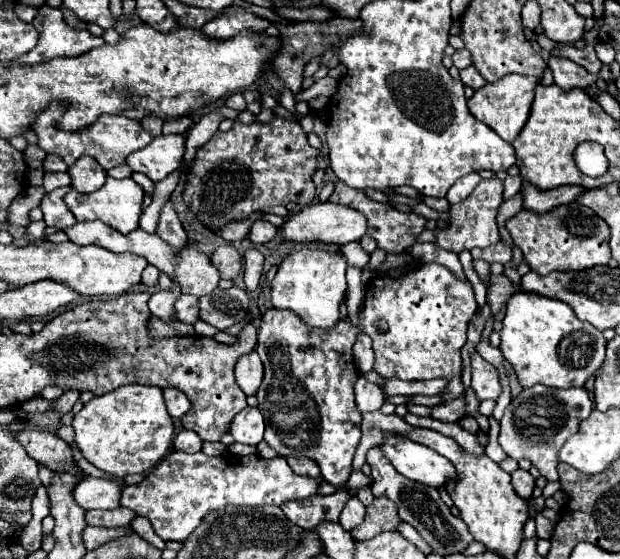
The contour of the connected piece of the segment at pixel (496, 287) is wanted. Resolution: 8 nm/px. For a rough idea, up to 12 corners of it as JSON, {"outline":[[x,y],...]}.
{"outline":[[491,275],[487,303],[491,317],[507,303],[515,289],[505,275]]}

